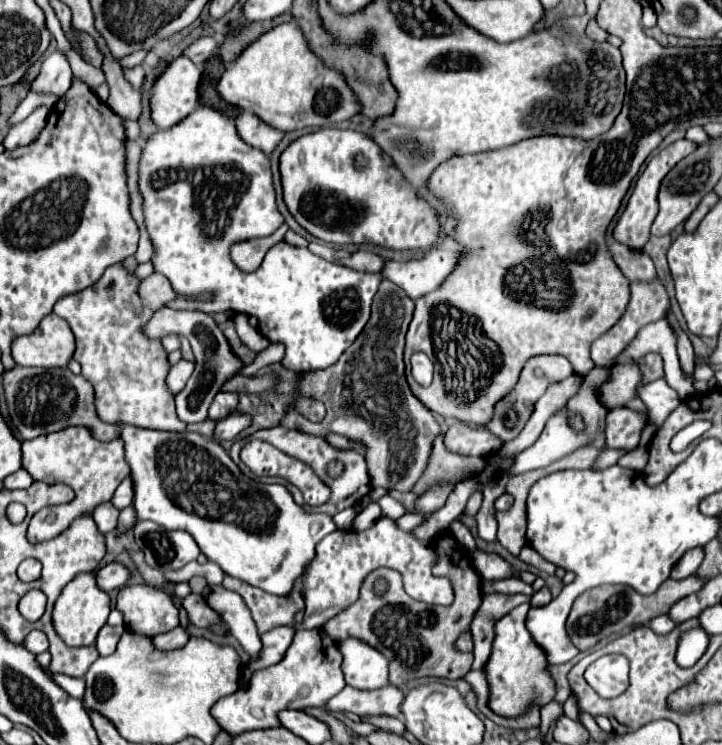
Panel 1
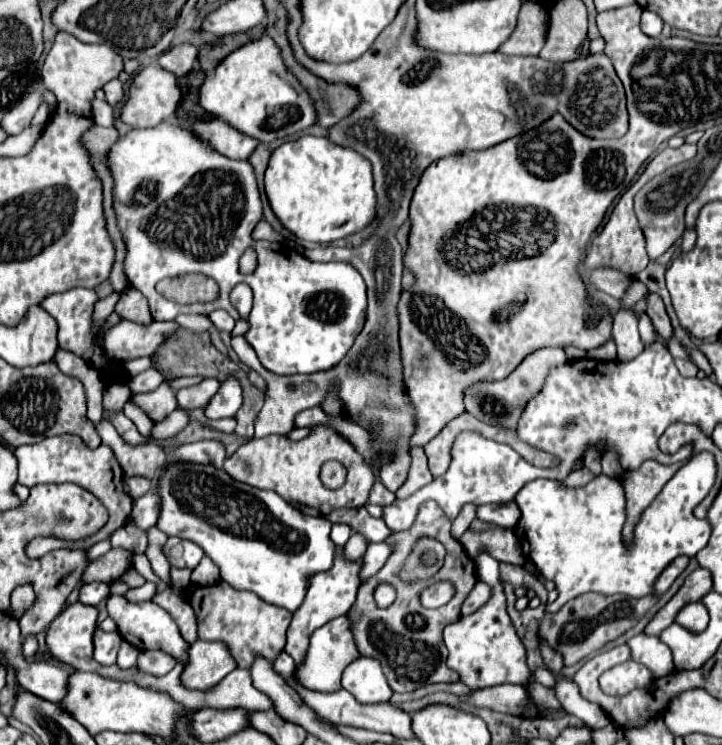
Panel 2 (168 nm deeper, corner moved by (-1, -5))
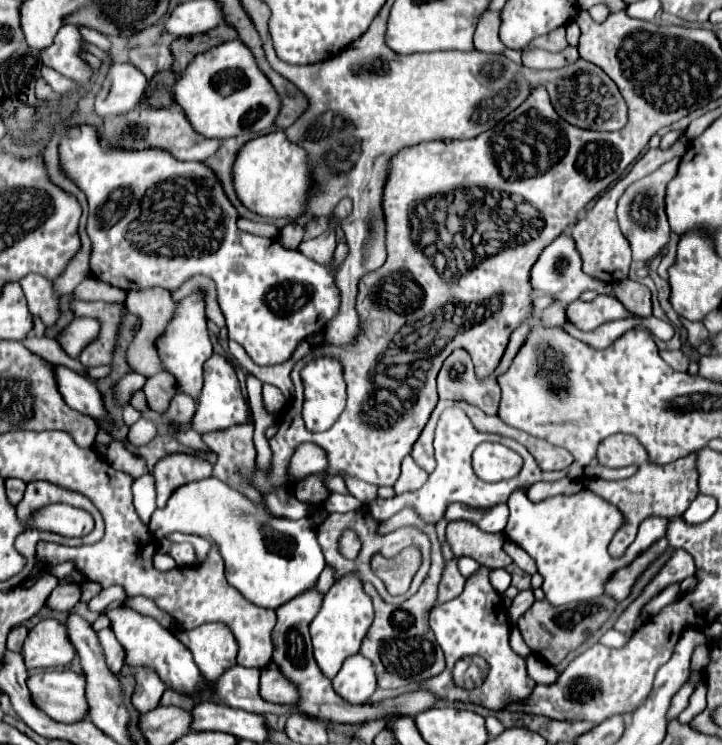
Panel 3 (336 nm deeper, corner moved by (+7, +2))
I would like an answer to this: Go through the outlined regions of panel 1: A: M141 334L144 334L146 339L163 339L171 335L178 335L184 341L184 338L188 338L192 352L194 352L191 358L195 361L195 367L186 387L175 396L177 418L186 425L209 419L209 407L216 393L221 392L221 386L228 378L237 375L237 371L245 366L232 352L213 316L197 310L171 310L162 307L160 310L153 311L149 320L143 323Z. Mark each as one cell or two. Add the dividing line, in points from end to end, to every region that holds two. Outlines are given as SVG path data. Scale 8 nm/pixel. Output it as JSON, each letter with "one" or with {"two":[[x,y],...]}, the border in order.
{"A":"one"}

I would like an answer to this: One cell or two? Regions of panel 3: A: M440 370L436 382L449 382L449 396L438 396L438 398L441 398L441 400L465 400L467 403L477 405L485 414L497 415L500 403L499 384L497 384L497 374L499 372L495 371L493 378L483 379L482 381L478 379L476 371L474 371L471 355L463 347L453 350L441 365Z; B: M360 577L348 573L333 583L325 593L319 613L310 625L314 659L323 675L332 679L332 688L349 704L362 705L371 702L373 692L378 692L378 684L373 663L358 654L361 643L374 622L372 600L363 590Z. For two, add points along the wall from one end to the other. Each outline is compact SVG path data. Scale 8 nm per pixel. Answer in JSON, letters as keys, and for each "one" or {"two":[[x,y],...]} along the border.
{"A":"one","B":{"two":[[357,654],[353,653],[350,655],[331,678]]}}

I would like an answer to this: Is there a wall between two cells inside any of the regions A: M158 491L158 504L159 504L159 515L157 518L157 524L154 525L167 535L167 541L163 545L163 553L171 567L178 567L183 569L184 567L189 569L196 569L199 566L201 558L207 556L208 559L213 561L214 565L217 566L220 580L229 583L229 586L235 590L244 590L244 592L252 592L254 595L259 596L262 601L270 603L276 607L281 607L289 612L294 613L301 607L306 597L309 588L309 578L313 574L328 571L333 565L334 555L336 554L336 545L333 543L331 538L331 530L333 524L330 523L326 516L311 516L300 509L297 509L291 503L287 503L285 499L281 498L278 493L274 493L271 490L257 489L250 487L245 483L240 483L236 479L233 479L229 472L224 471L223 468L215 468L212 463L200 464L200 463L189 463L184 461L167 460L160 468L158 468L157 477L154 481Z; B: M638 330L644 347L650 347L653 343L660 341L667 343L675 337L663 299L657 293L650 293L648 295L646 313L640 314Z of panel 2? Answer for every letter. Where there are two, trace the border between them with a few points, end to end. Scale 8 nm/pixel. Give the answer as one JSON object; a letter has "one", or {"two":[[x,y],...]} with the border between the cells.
{"A":{"two":[[168,536],[174,535],[191,540],[200,548],[204,555]]},"B":{"two":[[645,314],[649,317],[661,340]]}}

